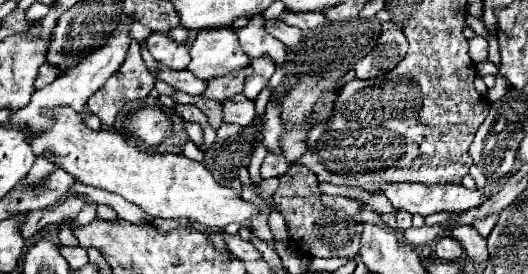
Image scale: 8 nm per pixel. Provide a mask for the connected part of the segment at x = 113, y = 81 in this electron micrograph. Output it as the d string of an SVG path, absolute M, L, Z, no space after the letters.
M132 41L132 49L128 49L128 57L124 61L124 65L118 69L118 73L114 73L104 89L100 89L100 93L94 93L88 99L88 109L104 123L104 125L112 125L116 115L120 111L118 105L128 103L128 101L140 101L146 99L148 93L152 91L156 83L156 77L148 71L148 67L144 65L144 59L140 55L140 45L136 41Z

